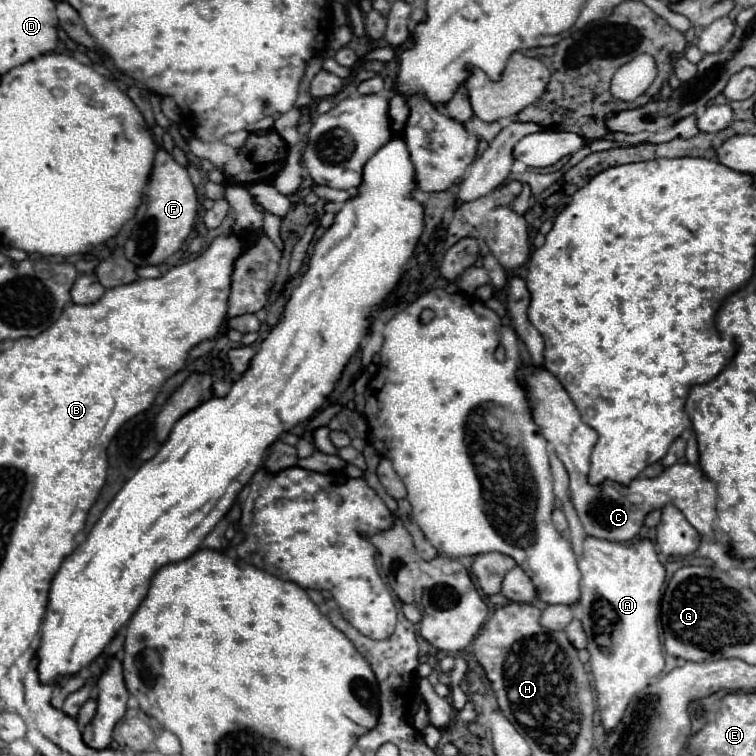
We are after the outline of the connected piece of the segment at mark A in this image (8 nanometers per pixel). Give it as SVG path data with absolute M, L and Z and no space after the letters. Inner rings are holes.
M586 536L584 540L584 556L580 560L582 570L582 582L580 582L580 620L590 634L588 650L590 650L590 672L594 676L594 688L598 696L598 710L600 710L600 722L606 732L616 730L618 722L622 720L622 714L628 706L628 702L648 686L650 678L658 676L664 668L664 656L660 646L660 634L658 634L658 602L662 596L662 586L666 580L666 570L658 562L656 548L650 540L636 540L636 542L608 542L598 540L592 536Z

